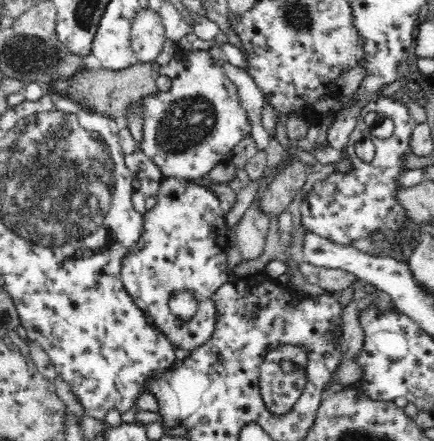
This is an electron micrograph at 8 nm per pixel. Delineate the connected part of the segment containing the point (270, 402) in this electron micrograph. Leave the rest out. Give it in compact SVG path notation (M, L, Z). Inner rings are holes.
M290 344L278 346L266 354L259 367L259 386L266 407L282 415L294 407L307 381L306 350ZM288 361L293 369L284 373L282 362Z

